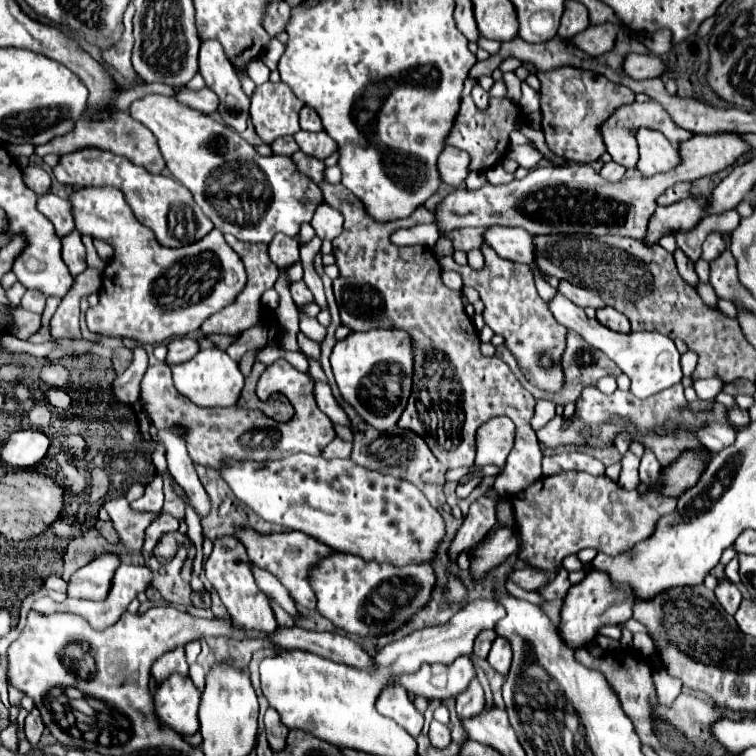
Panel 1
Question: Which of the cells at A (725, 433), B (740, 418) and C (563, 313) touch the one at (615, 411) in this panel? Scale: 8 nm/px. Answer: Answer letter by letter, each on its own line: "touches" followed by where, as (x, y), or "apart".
A: touches (702, 427)
B: touches (728, 416)
C: touches (652, 394)

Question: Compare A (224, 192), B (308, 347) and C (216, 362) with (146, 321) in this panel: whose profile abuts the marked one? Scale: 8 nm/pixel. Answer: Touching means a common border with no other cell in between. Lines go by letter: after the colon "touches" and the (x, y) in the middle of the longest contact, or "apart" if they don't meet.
A: touches (219, 230)
B: apart
C: apart

